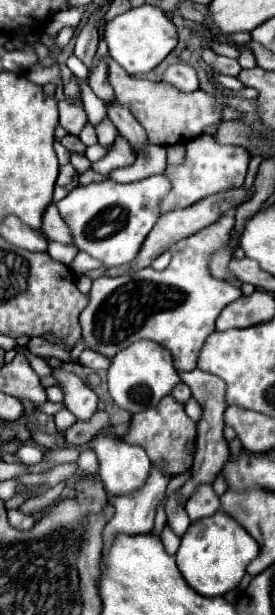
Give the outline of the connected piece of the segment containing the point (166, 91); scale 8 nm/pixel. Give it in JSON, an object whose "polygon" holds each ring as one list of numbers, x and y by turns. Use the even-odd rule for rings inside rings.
{"polygon":[[107,57,107,69,109,69,109,83,117,95,117,103,125,105,133,117,145,127,149,143,151,145,177,145,187,143,203,133,207,125,213,125,221,119,223,105,209,93,197,89,193,93,181,93,171,85,165,83,151,83,141,77,127,75,121,65,117,65,111,57]]}

